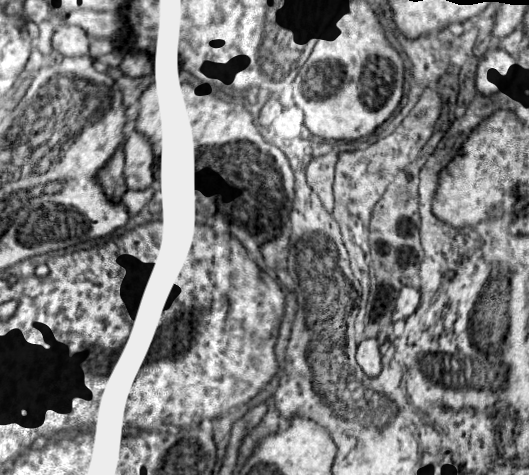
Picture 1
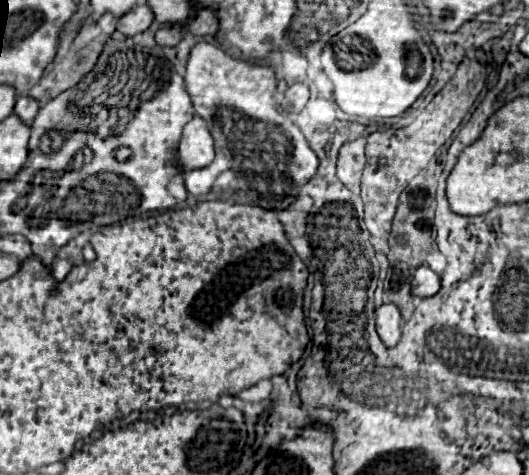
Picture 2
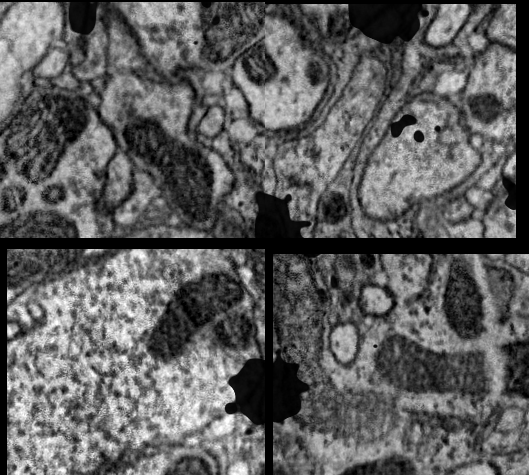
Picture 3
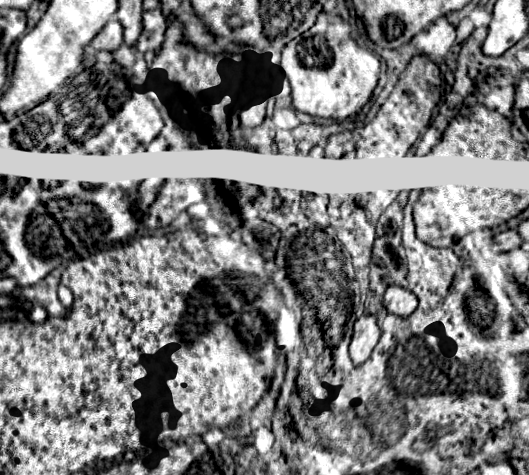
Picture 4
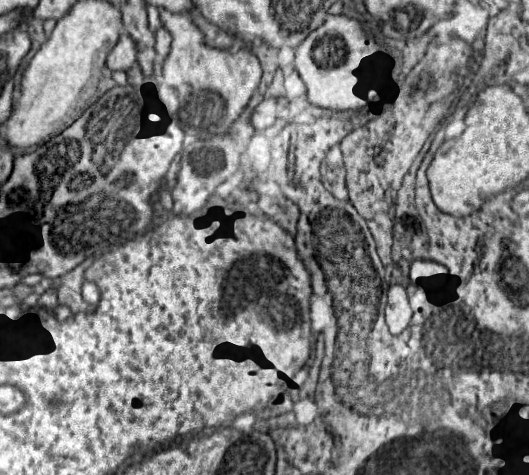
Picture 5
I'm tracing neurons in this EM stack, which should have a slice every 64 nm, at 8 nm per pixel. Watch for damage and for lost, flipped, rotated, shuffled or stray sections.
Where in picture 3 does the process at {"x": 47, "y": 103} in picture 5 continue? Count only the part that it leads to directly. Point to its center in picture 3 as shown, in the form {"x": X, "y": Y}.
{"x": 25, "y": 37}

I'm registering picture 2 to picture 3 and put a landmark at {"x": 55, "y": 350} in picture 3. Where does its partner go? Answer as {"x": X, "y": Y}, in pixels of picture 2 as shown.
{"x": 105, "y": 297}

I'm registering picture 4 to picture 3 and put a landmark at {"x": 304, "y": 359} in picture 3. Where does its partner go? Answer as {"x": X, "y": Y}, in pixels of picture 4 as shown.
{"x": 316, "y": 362}

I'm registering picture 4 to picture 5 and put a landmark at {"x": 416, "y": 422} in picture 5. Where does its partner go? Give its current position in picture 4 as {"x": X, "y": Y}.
{"x": 366, "y": 457}

